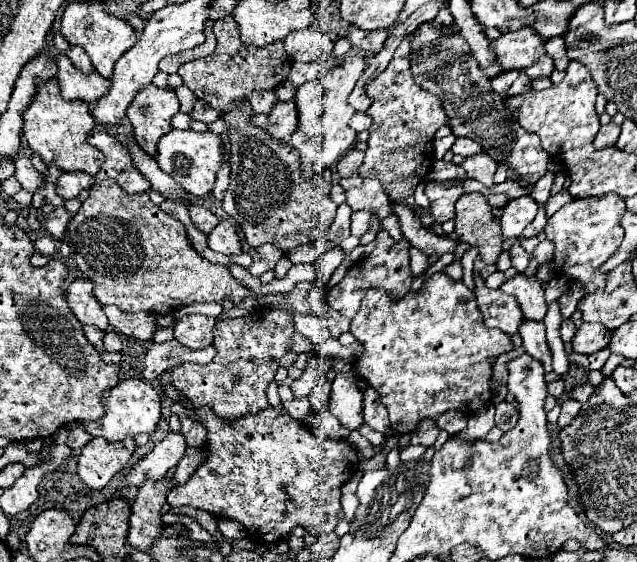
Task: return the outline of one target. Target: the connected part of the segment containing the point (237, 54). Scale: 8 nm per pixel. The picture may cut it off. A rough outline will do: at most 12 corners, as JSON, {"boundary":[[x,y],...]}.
{"boundary":[[232,16],[216,50],[178,68],[184,86],[222,114],[286,80],[282,42],[246,46]]}

